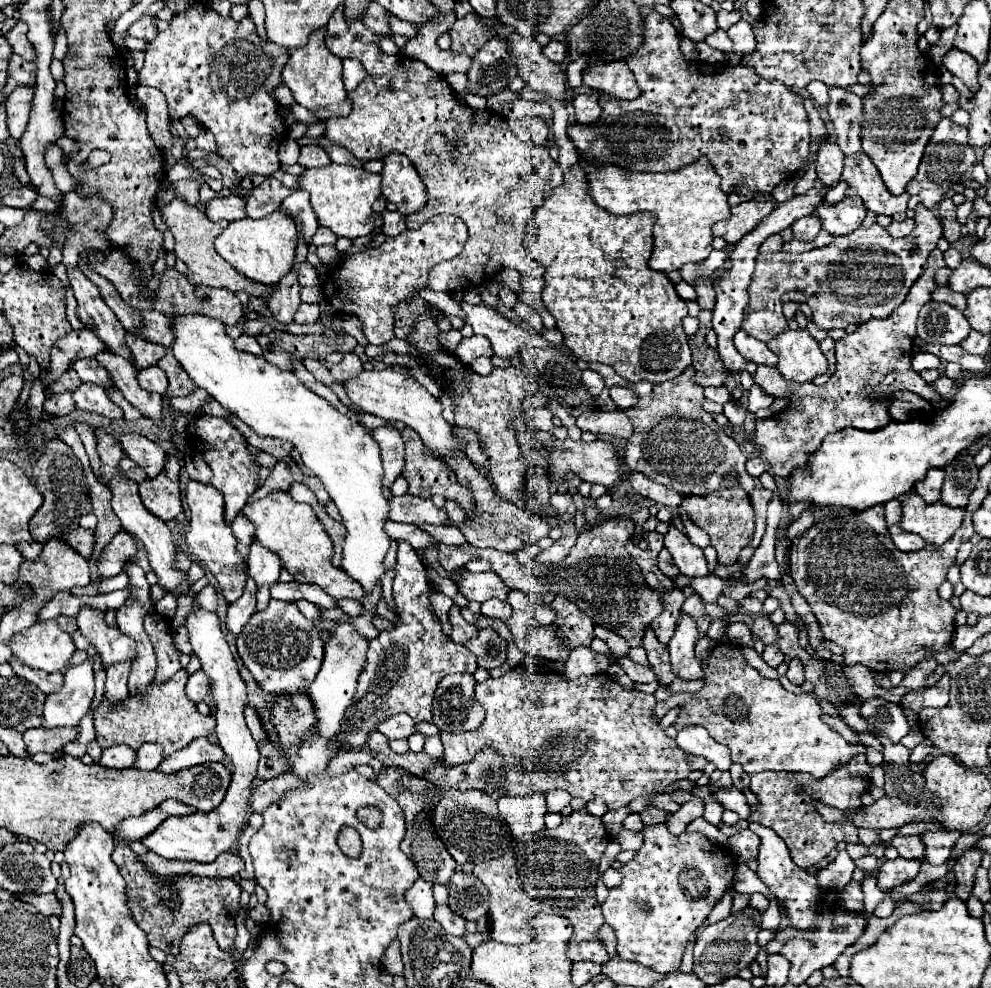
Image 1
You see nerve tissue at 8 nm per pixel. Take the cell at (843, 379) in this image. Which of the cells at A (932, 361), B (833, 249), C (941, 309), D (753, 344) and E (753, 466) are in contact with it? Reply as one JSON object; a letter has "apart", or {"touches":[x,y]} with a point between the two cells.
{"A":{"touches":[912,367]},"B":{"touches":[897,305]},"C":{"touches":[918,314]},"D":{"touches":[767,364]},"E":{"touches":[765,462]}}

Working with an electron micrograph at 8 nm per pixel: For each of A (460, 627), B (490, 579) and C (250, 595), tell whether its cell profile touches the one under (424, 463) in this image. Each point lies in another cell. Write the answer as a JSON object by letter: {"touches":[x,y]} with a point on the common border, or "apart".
{"A":"apart","B":"apart","C":"apart"}

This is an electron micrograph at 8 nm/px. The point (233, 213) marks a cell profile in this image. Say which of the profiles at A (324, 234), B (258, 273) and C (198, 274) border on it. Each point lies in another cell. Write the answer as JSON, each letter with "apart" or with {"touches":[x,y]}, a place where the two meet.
{"A":"apart","B":{"touches":[237,220]},"C":{"touches":[211,219]}}

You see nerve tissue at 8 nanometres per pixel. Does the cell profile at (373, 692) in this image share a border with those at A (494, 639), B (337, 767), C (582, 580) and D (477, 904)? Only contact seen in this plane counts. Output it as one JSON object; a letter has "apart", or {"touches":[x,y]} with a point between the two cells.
{"A":{"touches":[472,653]},"B":{"touches":[349,748]},"C":{"touches":[408,543]},"D":"apart"}

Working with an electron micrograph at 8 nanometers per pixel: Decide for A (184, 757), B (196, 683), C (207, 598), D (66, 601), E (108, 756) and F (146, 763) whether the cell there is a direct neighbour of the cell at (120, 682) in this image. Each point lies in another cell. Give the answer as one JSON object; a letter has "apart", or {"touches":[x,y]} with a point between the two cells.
{"A":"apart","B":"apart","C":"apart","D":"apart","E":"apart","F":"apart"}

